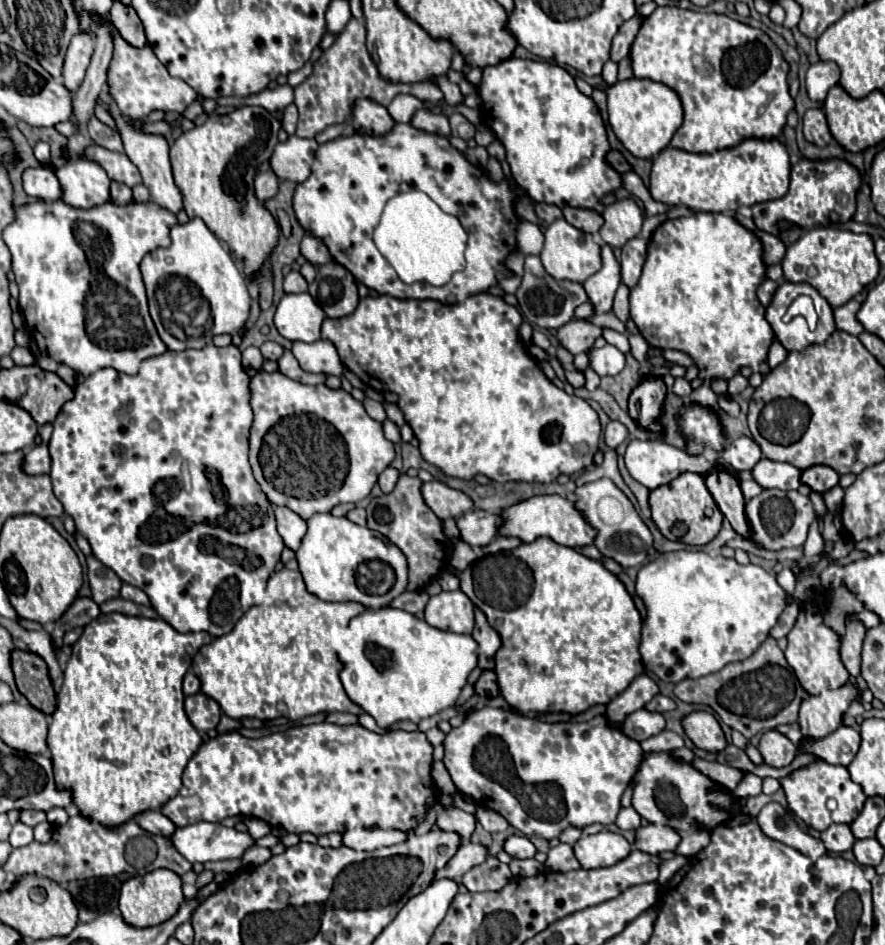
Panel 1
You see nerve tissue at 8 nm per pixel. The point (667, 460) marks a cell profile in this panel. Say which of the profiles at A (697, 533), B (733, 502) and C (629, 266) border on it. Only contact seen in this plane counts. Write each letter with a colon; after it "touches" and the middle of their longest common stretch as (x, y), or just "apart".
A: touches (676, 477)
B: touches (710, 468)
C: apart

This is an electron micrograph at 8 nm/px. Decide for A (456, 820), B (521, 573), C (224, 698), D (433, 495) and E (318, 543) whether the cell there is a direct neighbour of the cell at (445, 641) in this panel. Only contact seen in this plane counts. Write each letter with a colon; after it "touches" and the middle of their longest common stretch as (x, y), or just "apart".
A: apart
B: apart
C: touches (344, 688)
D: apart
E: touches (378, 609)

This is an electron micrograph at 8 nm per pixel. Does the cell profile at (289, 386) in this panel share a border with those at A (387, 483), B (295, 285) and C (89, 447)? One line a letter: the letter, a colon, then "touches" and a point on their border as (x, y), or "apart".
A: touches (381, 473)
B: apart
C: touches (249, 447)

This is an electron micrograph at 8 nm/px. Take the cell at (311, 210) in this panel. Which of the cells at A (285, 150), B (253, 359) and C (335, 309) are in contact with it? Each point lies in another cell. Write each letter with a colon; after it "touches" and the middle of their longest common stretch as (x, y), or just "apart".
A: touches (312, 166)
B: apart
C: touches (346, 269)

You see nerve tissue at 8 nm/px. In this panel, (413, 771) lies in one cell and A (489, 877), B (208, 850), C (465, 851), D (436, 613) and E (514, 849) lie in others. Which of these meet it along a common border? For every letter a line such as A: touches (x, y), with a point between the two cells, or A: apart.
A: apart
B: touches (199, 821)
C: apart
D: apart
E: apart

